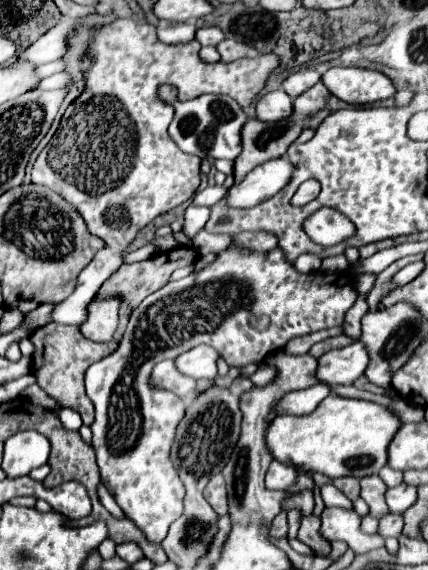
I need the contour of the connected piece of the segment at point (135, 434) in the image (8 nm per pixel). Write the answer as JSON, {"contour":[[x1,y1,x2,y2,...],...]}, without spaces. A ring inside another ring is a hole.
{"contour":[[222,250,218,258,200,270,178,282,170,282,146,296,146,300,132,312,128,328,110,356,98,360,86,370,86,394,96,406,96,420,92,428,92,448,96,450,102,484,114,496,118,506,124,510,148,540,164,540,168,526,182,514,184,484,170,462,172,436,180,416,184,416,186,400,172,396,172,392,152,390,148,386,148,376,156,362,166,358,176,358,198,344,208,344,220,352,228,366,246,366,250,362,262,362,268,354,278,352,286,346,290,338,304,336,310,332,326,330,332,326,342,326,344,316,354,304,358,292,354,282,346,274,310,272,300,274,292,264,284,260,280,250,268,254,254,254,244,250],[228,302,244,302,234,312,228,314]]}

